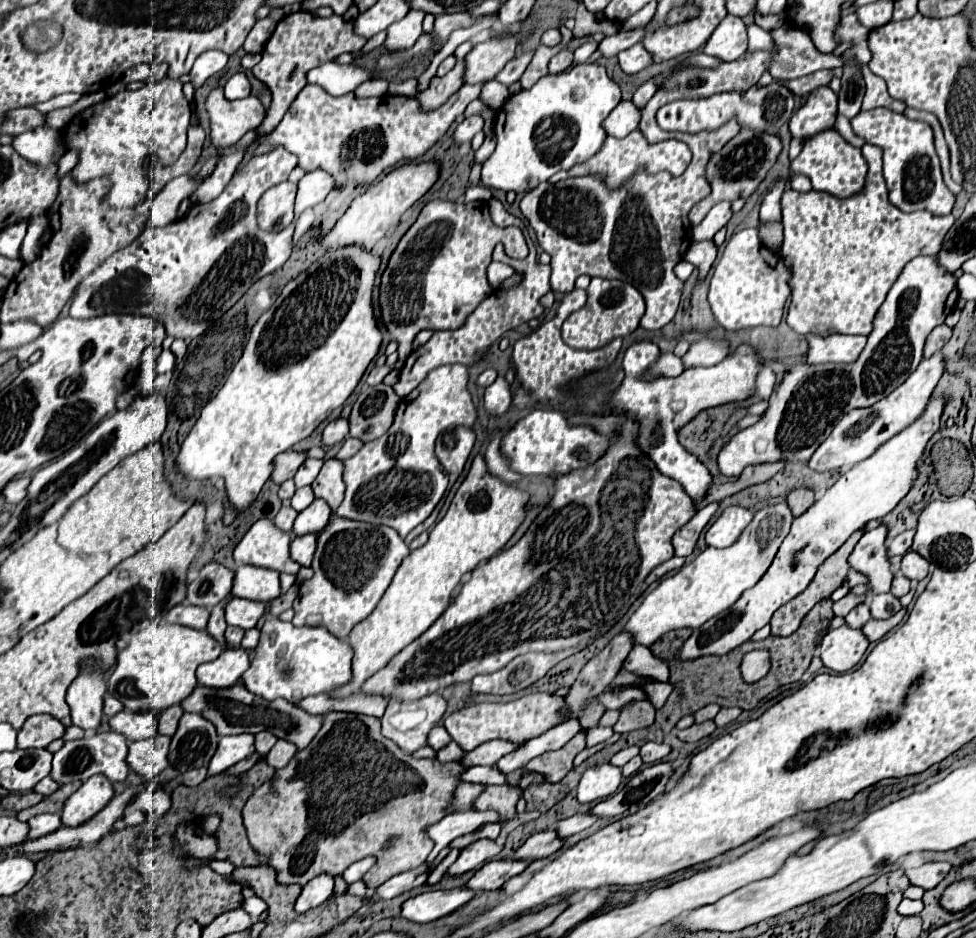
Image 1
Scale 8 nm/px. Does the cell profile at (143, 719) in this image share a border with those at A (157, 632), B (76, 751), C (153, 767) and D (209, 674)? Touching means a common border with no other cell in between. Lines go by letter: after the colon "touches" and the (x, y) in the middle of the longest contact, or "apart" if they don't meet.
A: touches (144, 711)
B: touches (120, 733)
C: touches (145, 738)
D: apart

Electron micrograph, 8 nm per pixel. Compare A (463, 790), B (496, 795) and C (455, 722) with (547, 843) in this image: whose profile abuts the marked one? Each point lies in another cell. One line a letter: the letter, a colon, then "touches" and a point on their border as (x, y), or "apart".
A: apart
B: apart
C: apart

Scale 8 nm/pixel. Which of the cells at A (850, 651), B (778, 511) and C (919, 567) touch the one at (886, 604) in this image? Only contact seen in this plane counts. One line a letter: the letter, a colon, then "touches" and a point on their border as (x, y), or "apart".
A: apart
B: apart
C: apart

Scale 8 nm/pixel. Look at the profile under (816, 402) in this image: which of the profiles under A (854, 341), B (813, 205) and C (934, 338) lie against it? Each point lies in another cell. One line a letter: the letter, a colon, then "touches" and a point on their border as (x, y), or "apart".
A: touches (838, 362)
B: touches (893, 284)
C: touches (927, 337)

